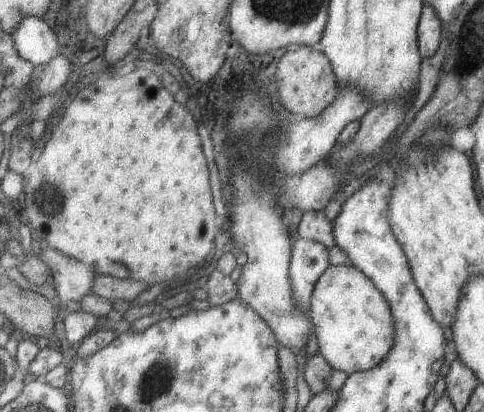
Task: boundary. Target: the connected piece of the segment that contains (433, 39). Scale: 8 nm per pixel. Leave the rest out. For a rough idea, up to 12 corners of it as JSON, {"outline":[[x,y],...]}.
{"outline":[[426,3],[418,19],[417,49],[422,58],[437,50],[441,22]]}

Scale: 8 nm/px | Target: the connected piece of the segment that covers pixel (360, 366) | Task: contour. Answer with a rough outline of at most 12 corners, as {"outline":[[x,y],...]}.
{"outline":[[329,265],[308,307],[320,356],[346,376],[378,366],[394,321],[350,265]]}

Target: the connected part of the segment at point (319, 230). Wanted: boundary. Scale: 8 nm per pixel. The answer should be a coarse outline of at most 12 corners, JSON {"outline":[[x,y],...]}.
{"outline":[[323,211],[303,213],[298,239],[335,245],[332,224]]}

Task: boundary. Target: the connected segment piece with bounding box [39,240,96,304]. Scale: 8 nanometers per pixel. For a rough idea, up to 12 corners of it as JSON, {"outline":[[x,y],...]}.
{"outline":[[49,247],[39,257],[51,268],[58,297],[79,303],[95,274]]}

